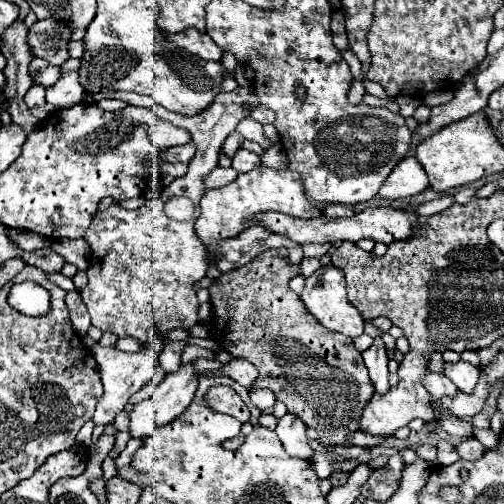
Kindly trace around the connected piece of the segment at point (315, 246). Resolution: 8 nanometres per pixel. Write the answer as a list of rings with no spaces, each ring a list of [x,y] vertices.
[[[307,243],[307,245],[301,245],[301,249],[303,249],[303,253],[305,253],[305,257],[323,257],[327,251],[329,251],[329,243],[327,245],[319,245],[319,243]]]

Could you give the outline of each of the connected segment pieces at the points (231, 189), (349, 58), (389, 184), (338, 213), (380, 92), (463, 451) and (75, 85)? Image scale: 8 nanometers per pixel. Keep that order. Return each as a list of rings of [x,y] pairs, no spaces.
[[[261,165],[249,173],[239,175],[235,181],[231,181],[221,189],[207,189],[207,193],[201,199],[201,215],[195,223],[195,231],[197,237],[203,241],[203,245],[213,251],[215,255],[213,259],[219,259],[217,257],[219,243],[223,239],[239,235],[243,229],[251,225],[259,225],[255,217],[265,211],[283,211],[291,217],[301,217],[301,219],[311,219],[321,215],[321,209],[315,203],[311,203],[303,193],[303,181],[299,179],[299,175],[295,175],[295,171],[291,169],[277,171]]]
[[[342,50],[342,57],[347,61],[353,78],[357,79],[361,75],[361,62],[351,50]]]
[[[405,157],[385,179],[383,187],[379,189],[379,199],[405,199],[421,193],[429,187],[427,175],[415,157]]]
[[[327,205],[323,209],[325,217],[351,217],[355,211],[353,207],[343,207],[343,205]]]
[[[368,79],[364,80],[364,87],[367,93],[377,96],[381,99],[385,99],[387,101],[393,100],[394,98],[387,95],[383,87],[381,87],[378,83],[372,82]]]
[[[471,437],[471,439],[461,441],[461,443],[457,445],[457,451],[459,451],[459,457],[461,457],[461,459],[477,461],[477,459],[483,457],[483,453],[485,453],[487,449],[485,449],[485,445],[483,445],[481,441],[477,441],[475,437]]]
[[[77,71],[63,73],[61,79],[53,87],[47,89],[47,103],[55,105],[57,109],[67,109],[67,107],[81,103],[83,93],[85,93],[85,89],[79,83]]]

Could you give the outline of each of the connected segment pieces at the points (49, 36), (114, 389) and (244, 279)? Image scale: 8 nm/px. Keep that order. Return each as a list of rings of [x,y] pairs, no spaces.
[[[41,19],[31,27],[27,43],[31,45],[37,57],[47,59],[51,65],[61,65],[65,59],[69,59],[67,53],[69,37],[71,29],[65,23],[55,19]]]
[[[153,333],[153,337],[145,343],[145,349],[139,353],[125,353],[119,349],[109,349],[109,347],[103,347],[101,343],[95,343],[91,347],[91,353],[99,365],[101,381],[103,381],[103,397],[99,399],[93,419],[91,419],[95,425],[111,423],[115,419],[115,415],[119,411],[123,411],[125,403],[131,399],[131,393],[139,391],[143,385],[147,385],[153,379],[153,373],[159,367],[161,349],[163,349],[163,341],[161,341],[159,333]]]
[[[271,249],[259,253],[251,263],[247,263],[247,267],[237,267],[227,275],[217,277],[209,287],[213,305],[213,339],[219,341],[221,349],[225,349],[231,357],[243,357],[259,369],[259,377],[253,383],[255,389],[273,391],[275,399],[283,401],[291,415],[299,417],[307,427],[317,431],[321,443],[329,447],[343,447],[345,441],[359,431],[359,419],[375,389],[353,339],[327,331],[309,315],[299,295],[289,289],[289,279],[295,275],[299,275],[299,265],[291,265],[277,253],[277,249]]]

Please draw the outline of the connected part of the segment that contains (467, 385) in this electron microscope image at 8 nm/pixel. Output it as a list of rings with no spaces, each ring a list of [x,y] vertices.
[[[457,361],[457,363],[444,362],[445,375],[459,387],[459,391],[463,393],[471,393],[479,381],[479,368],[465,363],[465,361]]]

